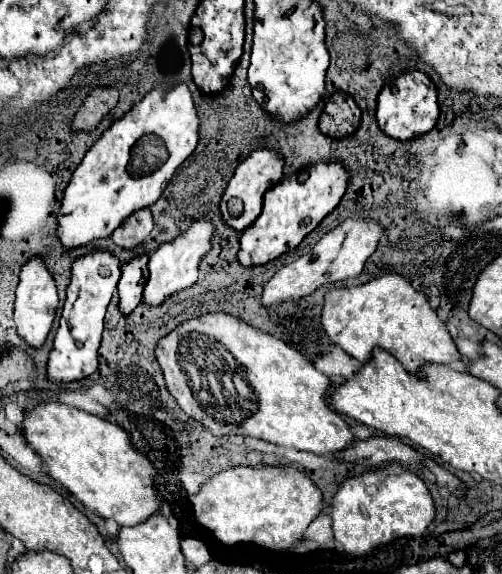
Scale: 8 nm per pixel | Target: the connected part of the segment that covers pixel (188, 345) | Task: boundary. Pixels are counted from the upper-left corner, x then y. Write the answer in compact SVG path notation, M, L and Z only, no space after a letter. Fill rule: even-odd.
M219 312L187 320L159 340L155 354L163 368L171 396L179 402L187 416L199 420L215 436L251 436L321 456L337 454L355 442L349 424L327 404L331 380L301 352L257 328L251 328L235 316ZM239 366L245 368L243 378L239 378Z

